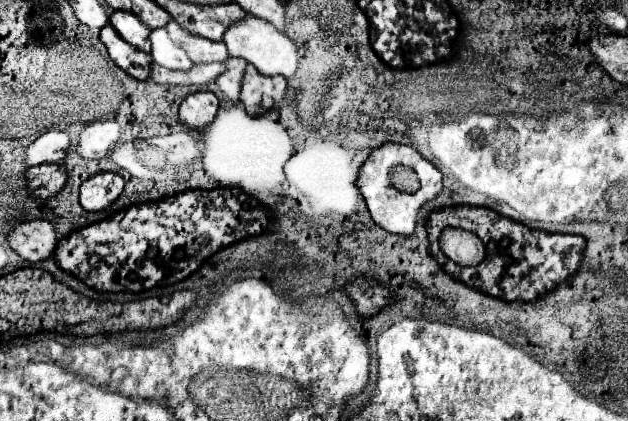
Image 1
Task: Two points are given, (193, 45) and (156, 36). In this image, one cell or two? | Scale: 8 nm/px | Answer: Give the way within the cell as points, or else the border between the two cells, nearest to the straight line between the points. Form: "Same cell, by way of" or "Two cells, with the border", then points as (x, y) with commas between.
Two cells, with the border (165, 27), (169, 38), (187, 53), (187, 56), (194, 62), (194, 65)

